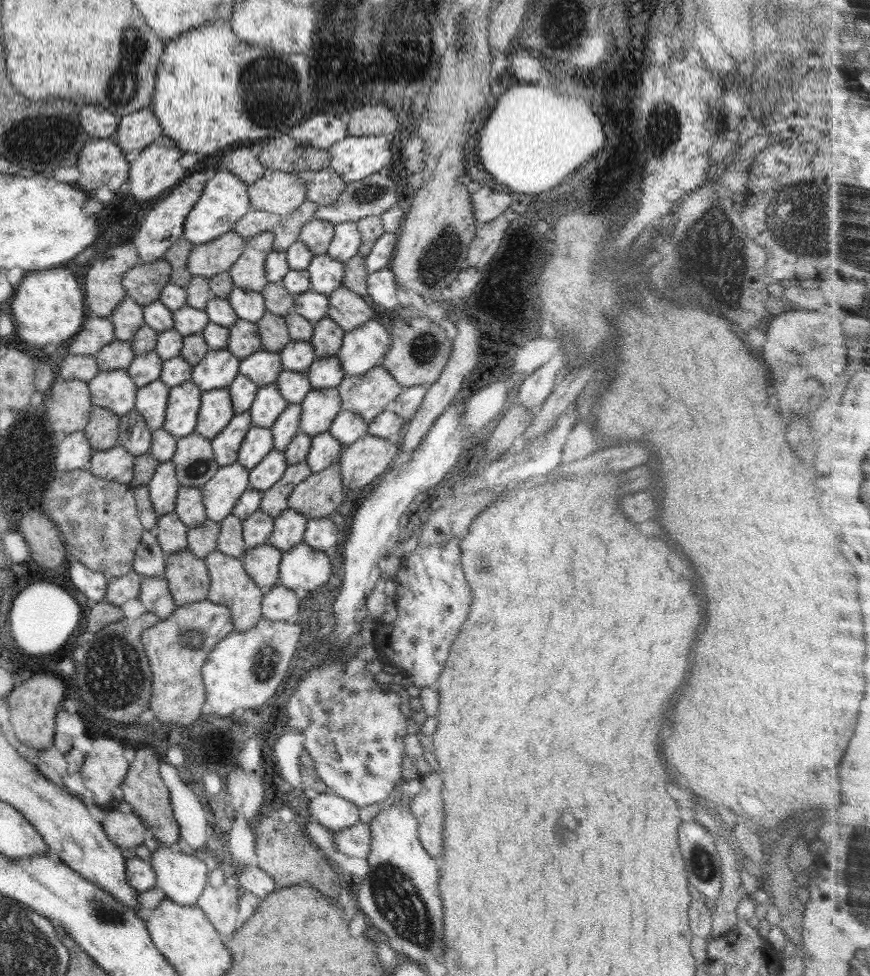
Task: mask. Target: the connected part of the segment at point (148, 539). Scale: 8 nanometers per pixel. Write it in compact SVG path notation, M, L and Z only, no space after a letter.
M143 529L133 560L133 569L143 576L163 577L165 559L166 556L163 554L156 536L150 530Z

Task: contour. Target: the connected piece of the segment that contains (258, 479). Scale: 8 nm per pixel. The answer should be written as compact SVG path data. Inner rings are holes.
M273 448L254 468L249 470L250 489L267 492L282 478L287 466L285 454Z

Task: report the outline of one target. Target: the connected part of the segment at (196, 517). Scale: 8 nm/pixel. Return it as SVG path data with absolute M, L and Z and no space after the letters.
M180 487L173 510L189 528L200 526L207 519L200 487Z

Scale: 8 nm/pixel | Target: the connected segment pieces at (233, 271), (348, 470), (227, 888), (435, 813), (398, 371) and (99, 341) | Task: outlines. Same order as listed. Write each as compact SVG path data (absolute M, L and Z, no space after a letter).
M261 232L245 241L245 249L228 273L235 286L261 292L269 282L265 273L265 262L268 253L273 251L273 233Z
M366 434L345 446L338 458L344 488L368 490L386 475L398 453L398 443L373 434Z
M227 880L219 888L208 884L198 899L197 905L221 935L232 935L240 926L236 921L240 893L241 889L236 886L232 888Z
M437 773L426 774L421 779L421 791L411 798L409 807L418 822L418 838L428 855L436 858L444 852L442 838L444 838L442 779Z
M419 314L411 317L402 316L402 318L404 320L396 320L388 327L391 346L380 365L394 377L402 388L431 385L438 380L444 366L448 363L452 351L452 339L448 338L441 325L433 323L426 316Z
M90 317L70 344L69 355L95 356L106 344L114 342L114 323L109 318Z

